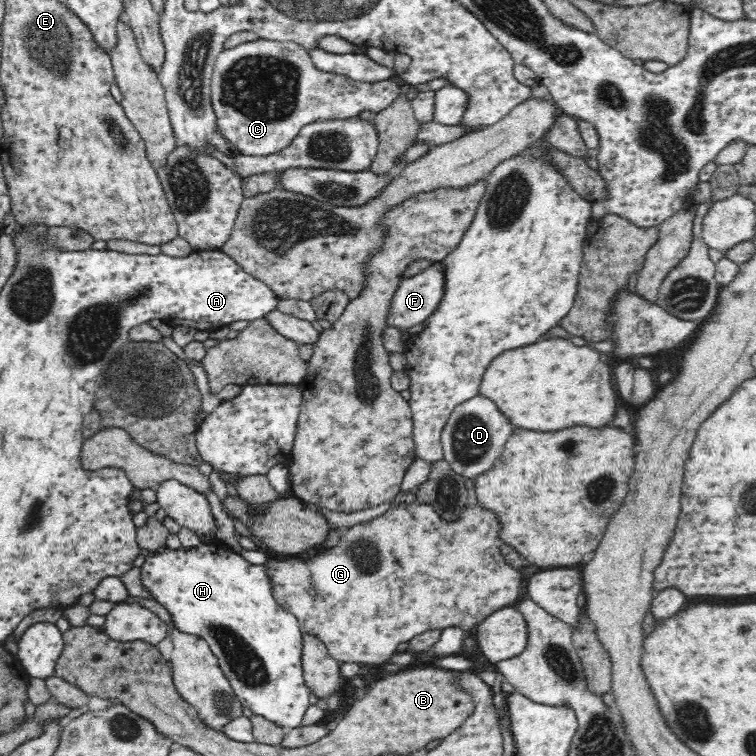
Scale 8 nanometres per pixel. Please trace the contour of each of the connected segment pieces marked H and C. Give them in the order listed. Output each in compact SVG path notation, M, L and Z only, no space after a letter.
M164 546L161 553L147 556L141 577L156 602L172 613L180 631L188 631L208 641L216 653L224 675L231 683L237 701L250 708L254 715L263 716L284 730L299 728L306 710L310 708L311 691L303 676L302 646L304 633L300 621L284 610L274 596L274 583L266 565L255 565L238 553L228 553L218 546L173 550Z
M258 37L236 48L224 49L214 64L211 80L212 106L216 113L216 125L222 135L238 152L246 155L266 156L284 150L300 134L307 124L328 120L348 120L362 112L378 114L392 106L402 94L402 81L394 75L378 82L360 82L352 78L324 72L316 67L307 49L295 42L266 40Z

